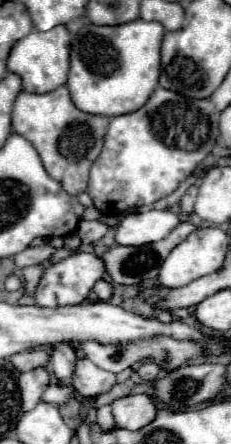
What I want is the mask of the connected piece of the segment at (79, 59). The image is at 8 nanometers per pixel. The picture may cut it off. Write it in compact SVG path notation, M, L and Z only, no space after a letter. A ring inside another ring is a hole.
M136 19L118 27L98 27L86 23L72 39L68 91L80 111L104 117L138 111L158 87L160 43L164 27L154 21ZM146 23L146 25L138 25Z

